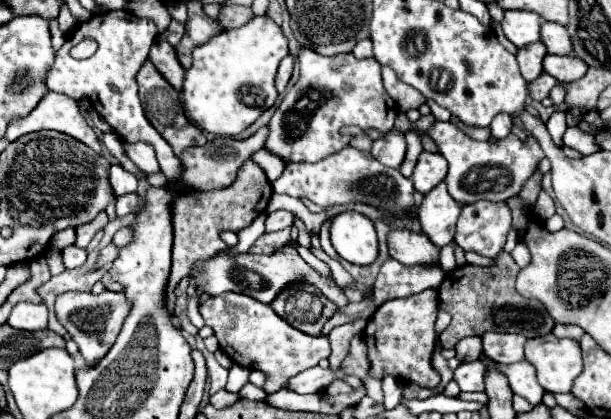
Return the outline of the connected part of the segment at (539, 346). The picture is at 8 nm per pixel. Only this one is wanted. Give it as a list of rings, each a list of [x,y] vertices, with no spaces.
[[[554,334],[530,338],[530,340],[526,342],[524,356],[526,356],[526,360],[536,368],[538,382],[540,382],[540,386],[542,386],[546,392],[570,392],[572,382],[574,382],[576,376],[582,372],[580,346],[578,346],[576,340],[570,340],[570,338],[556,338]]]

